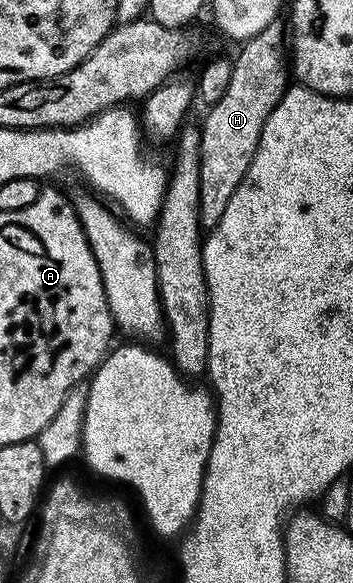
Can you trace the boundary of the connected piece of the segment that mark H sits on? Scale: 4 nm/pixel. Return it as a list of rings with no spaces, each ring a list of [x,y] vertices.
[[[275,19],[267,30],[259,30],[240,45],[237,57],[231,60],[231,82],[219,102],[208,105],[205,121],[200,121],[199,210],[202,229],[211,230],[223,218],[231,194],[243,182],[257,153],[263,126],[291,84],[291,56],[287,51],[287,28]]]

